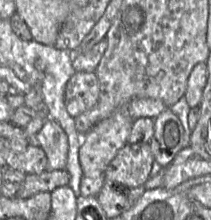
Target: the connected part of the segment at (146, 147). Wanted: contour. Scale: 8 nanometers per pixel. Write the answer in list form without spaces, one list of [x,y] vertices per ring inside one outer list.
[[[128,143],[106,167],[105,180],[124,188],[143,186],[150,178],[154,161],[149,143]]]

